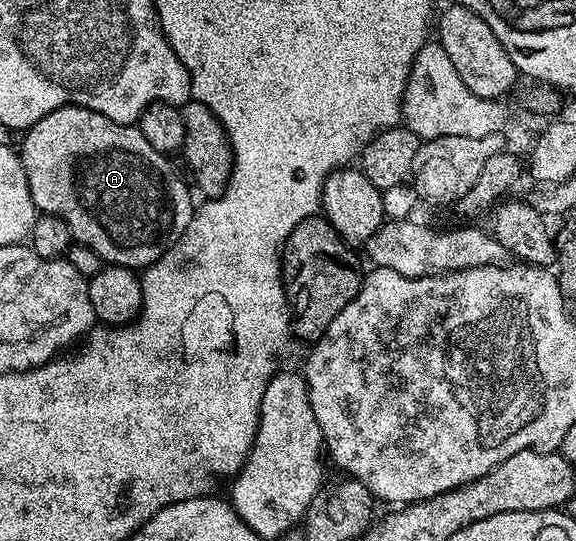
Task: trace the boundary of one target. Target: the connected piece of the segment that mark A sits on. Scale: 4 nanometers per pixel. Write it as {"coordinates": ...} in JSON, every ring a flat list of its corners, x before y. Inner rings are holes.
{"coordinates":[[65,106,64,108,56,108,56,112,48,112,48,116,36,120,36,124,32,124,29,130,21,135,21,138,20,157,24,176,28,178,28,188,34,201,35,211,51,214,60,220,64,220,64,224,68,224,70,229,71,239,79,246,92,248,92,252,96,252,96,256,100,256,103,263,131,268,151,266,153,262,160,260,160,256,167,254,176,245,194,216,195,203,190,203,190,194,186,191,185,184,174,175,174,170,170,167,171,159,165,154,156,152,156,148,152,148,152,144,148,144,148,140,144,140,144,136,138,131,137,125,116,124,112,120,108,120,108,116,100,116,100,112,92,112,79,106]]}

